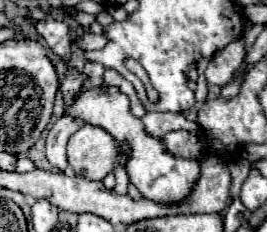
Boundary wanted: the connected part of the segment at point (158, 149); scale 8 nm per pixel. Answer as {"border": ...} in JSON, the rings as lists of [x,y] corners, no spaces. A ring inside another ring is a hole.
{"border":[[[66,67],[64,79],[60,83],[62,99],[64,99],[64,115],[70,115],[72,119],[82,119],[88,125],[102,127],[108,131],[116,143],[118,143],[118,157],[126,155],[124,169],[128,173],[128,179],[136,189],[142,193],[142,197],[160,203],[160,205],[178,205],[182,203],[196,187],[200,179],[200,161],[198,159],[184,159],[170,153],[160,137],[152,137],[146,129],[142,119],[134,117],[130,111],[130,99],[120,93],[118,87],[84,87],[88,81],[88,75],[78,71],[76,67]],[[128,143],[130,151],[124,151],[122,145]]]}

